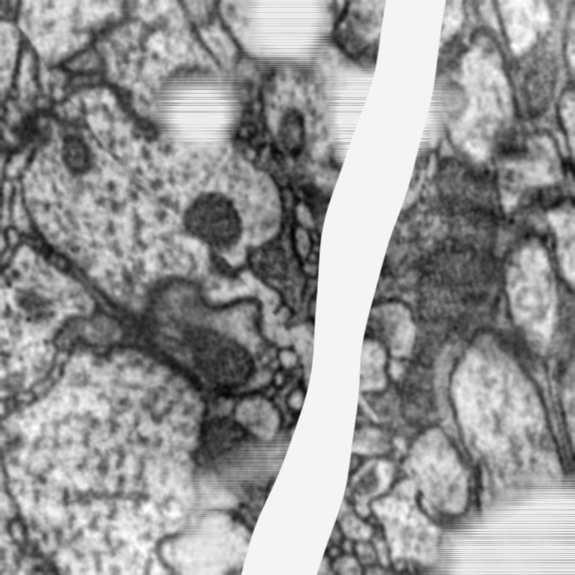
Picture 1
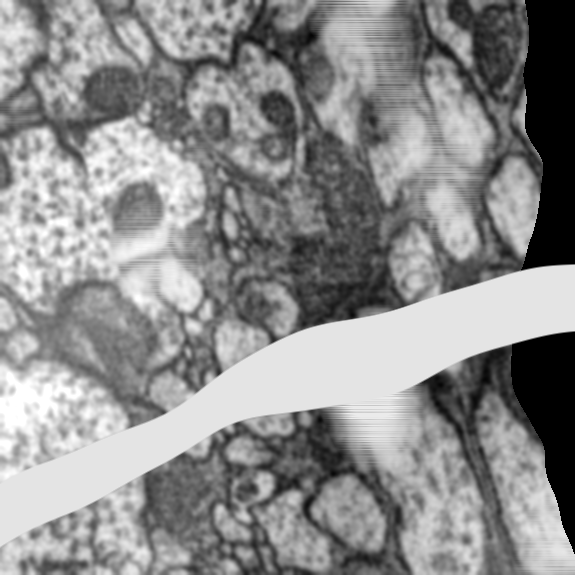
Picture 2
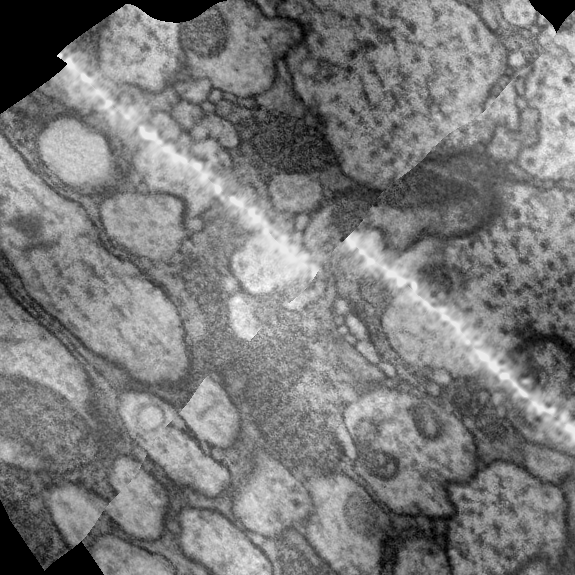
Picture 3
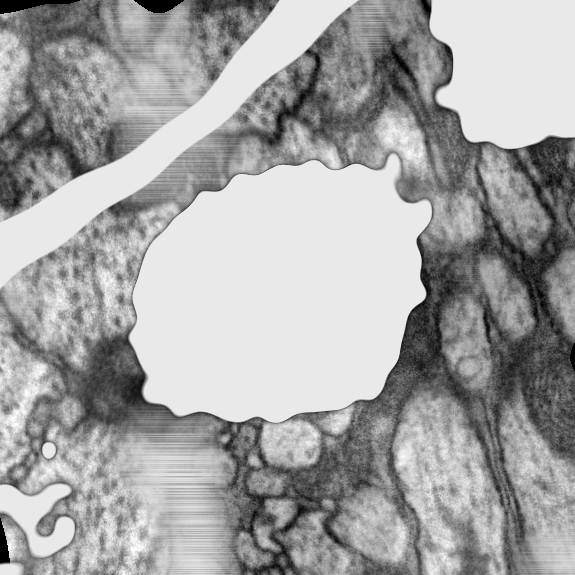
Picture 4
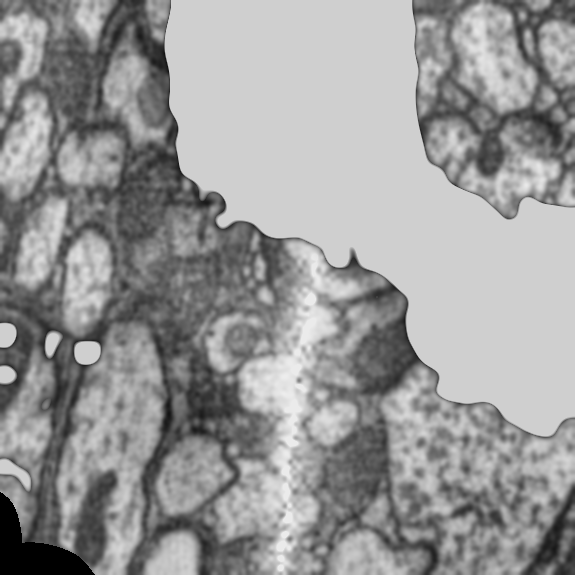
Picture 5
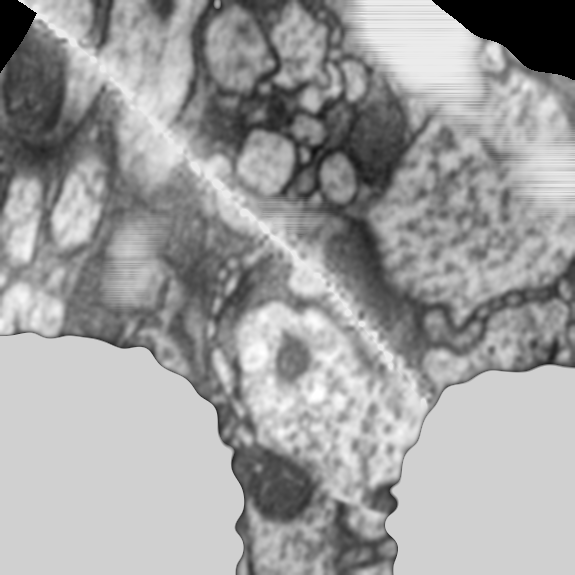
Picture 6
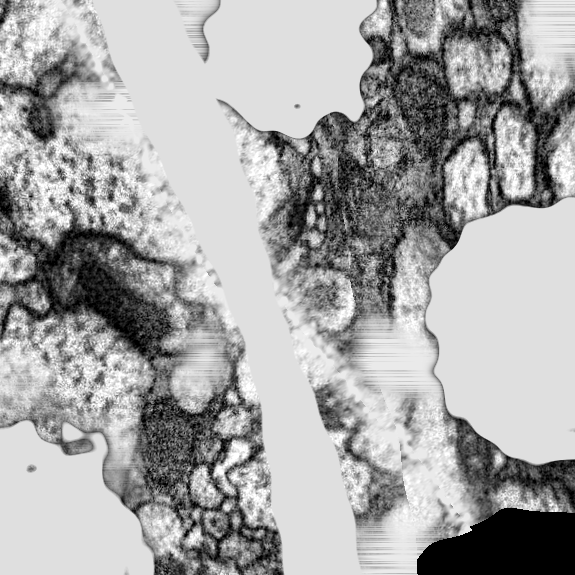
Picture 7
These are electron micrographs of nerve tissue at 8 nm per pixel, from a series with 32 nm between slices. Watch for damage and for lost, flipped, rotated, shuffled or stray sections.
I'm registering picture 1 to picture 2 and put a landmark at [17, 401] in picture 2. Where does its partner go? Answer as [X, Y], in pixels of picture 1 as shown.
[92, 384]

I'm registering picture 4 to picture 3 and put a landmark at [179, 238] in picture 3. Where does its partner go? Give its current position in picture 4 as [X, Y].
[351, 501]

